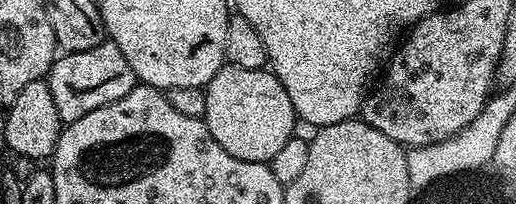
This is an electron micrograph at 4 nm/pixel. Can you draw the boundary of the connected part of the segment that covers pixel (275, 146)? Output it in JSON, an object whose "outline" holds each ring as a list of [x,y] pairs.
{"outline":[[[226,63],[204,89],[207,98],[207,110],[203,117],[205,125],[207,130],[211,130],[211,138],[215,138],[215,142],[219,142],[219,146],[223,146],[227,154],[243,158],[243,162],[268,164],[288,140],[294,139],[293,127],[298,118],[291,106],[291,98],[287,98],[287,90],[283,90],[279,78],[272,71],[265,68],[243,70],[243,66]]]}

